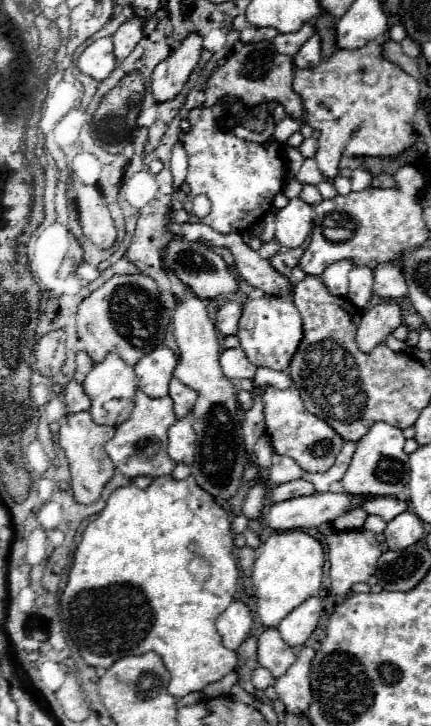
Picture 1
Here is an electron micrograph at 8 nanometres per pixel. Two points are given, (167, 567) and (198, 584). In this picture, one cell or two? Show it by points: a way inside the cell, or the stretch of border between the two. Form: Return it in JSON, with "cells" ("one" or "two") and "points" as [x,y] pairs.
{"cells":"one","points":[[176,584]]}

